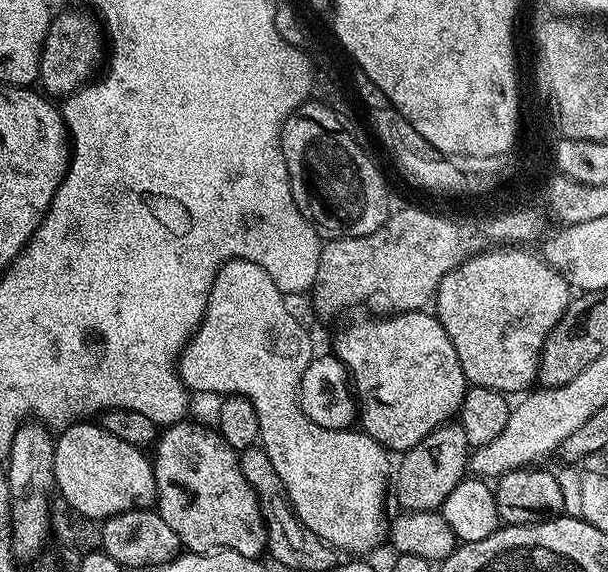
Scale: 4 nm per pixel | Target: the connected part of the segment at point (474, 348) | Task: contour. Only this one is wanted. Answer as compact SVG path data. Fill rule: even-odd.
M501 245L496 249L485 249L470 255L442 277L435 294L435 314L451 345L455 345L459 365L472 386L502 393L525 393L537 383L543 345L570 302L569 282L552 265L546 263L540 254L532 255L529 249L517 245Z

